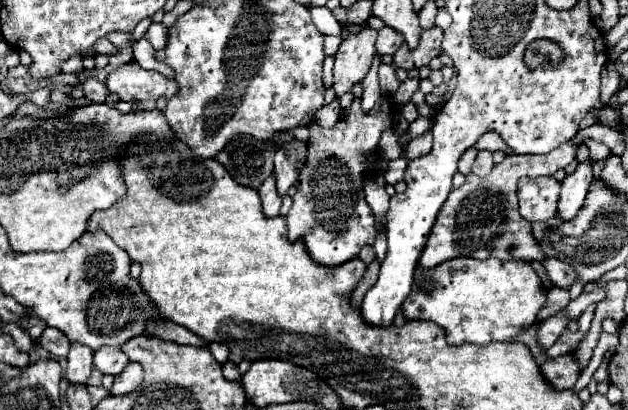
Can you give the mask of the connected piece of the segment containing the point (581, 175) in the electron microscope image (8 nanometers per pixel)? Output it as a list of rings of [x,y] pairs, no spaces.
[[[592,158],[580,162],[576,172],[566,176],[566,180],[562,182],[562,192],[560,192],[560,202],[558,202],[558,214],[562,218],[572,218],[582,206],[586,190],[594,178],[592,164],[594,164]]]

